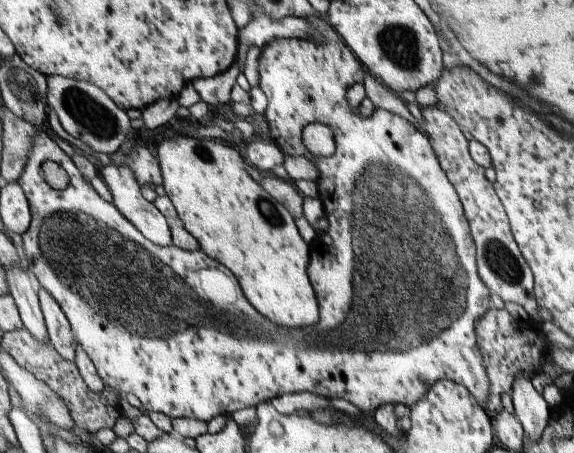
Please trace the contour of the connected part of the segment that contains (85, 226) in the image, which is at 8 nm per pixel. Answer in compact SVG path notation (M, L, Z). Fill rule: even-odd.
M315 16L309 17L306 19L310 24L311 27L318 31L323 38L317 43L313 39L274 39L271 40L261 52L261 57L259 58L259 87L264 91L264 94L267 96L267 109L266 112L263 114L268 128L269 128L269 138L271 142L274 142L276 146L285 154L285 155L292 155L297 157L304 157L310 159L313 162L313 165L316 169L318 169L319 175L317 176L317 188L319 192L320 200L322 201L324 212L326 218L328 218L329 228L328 231L318 233L315 238L314 242L314 250L310 253L307 273L312 283L312 288L314 289L317 301L318 301L318 308L319 308L319 319L314 326L309 327L296 327L289 329L287 326L280 326L276 323L273 323L269 318L266 318L263 314L260 314L251 304L248 302L248 299L244 296L243 290L241 289L240 283L234 274L232 274L231 270L228 270L224 264L218 262L216 259L210 258L204 251L186 251L184 249L180 249L175 245L170 245L167 247L163 247L153 242L150 242L117 208L114 203L109 203L104 201L96 190L92 187L90 182L83 177L83 174L76 168L74 161L60 149L60 146L56 143L55 139L53 138L52 134L46 134L44 131L41 131L34 139L33 139L33 147L31 153L29 154L29 159L27 160L25 171L21 174L21 177L17 180L19 185L24 192L26 193L29 207L31 210L31 223L28 227L26 232L23 232L22 239L24 245L24 252L28 258L29 266L28 270L39 279L39 282L42 287L44 287L54 298L55 301L62 307L64 314L68 317L69 323L71 324L71 328L74 332L74 336L76 338L76 342L78 345L82 346L85 350L85 353L92 359L94 366L96 367L98 376L104 381L106 386L112 386L112 388L116 388L116 390L120 390L122 394L134 394L137 396L142 404L143 412L151 412L151 411L158 411L161 413L166 414L171 419L180 418L180 417L192 417L193 419L200 419L203 421L208 422L212 420L212 417L218 415L227 415L230 416L232 413L235 413L237 410L242 410L243 408L248 407L256 407L257 404L263 403L264 401L271 401L272 398L276 398L277 396L284 396L284 394L298 394L298 392L312 392L312 394L317 394L318 396L323 396L326 399L330 398L342 398L342 400L348 400L357 406L359 410L363 412L374 412L381 404L392 403L395 404L403 404L404 406L411 407L415 405L426 391L435 383L438 382L440 379L448 379L452 382L457 382L458 384L464 385L475 397L476 400L481 404L483 408L483 402L487 401L487 396L489 395L489 380L482 364L482 359L477 347L477 342L475 339L475 324L476 321L489 309L491 308L492 304L489 297L489 290L488 287L480 280L479 272L477 271L477 262L476 262L476 247L475 247L475 240L472 238L469 222L468 219L465 217L465 212L460 202L458 193L456 189L450 184L446 173L442 170L440 166L439 160L435 155L434 149L430 144L427 136L420 130L414 120L406 120L406 118L397 115L396 113L390 112L386 109L381 109L375 107L374 112L371 116L362 117L359 111L355 108L352 108L347 101L347 92L355 83L362 83L364 81L364 68L361 65L361 62L355 57L355 54L348 48L348 45L342 40L341 36L331 28L324 20L318 19ZM312 123L322 123L323 125L329 126L332 129L333 137L335 140L335 151L332 156L329 157L318 157L317 155L314 156L307 148L304 146L303 140L301 138L303 128L308 126ZM46 160L54 160L54 162L58 162L64 170L68 173L70 177L70 182L68 183L68 188L65 188L63 191L54 190L50 188L46 182L44 182L44 176L42 176L42 169L41 166L46 162ZM188 286L194 286L194 290L198 292L198 296L202 298L202 300L206 300L206 302L212 302L212 304L216 304L216 310L218 310L218 330L216 328L210 328L210 326L196 326L196 334L194 334L194 328L188 328L188 324L190 324L190 316L192 316L192 324L196 324L196 320L198 320L198 316L200 314L204 314L204 310L200 308L200 300L198 300L198 296L194 294L194 290L192 288L188 288ZM114 324L124 324L124 326L130 326L130 328L140 328L140 332L136 330L136 334L140 334L140 338L138 336L134 336L134 334L130 334L124 326L114 326ZM136 324L164 324L164 326L168 326L170 328L170 332L168 332L168 328L166 328L166 336L168 338L142 338L142 336L152 336L152 326L136 326ZM176 328L188 328L188 330L184 330L184 332L180 332L180 334L172 334Z

